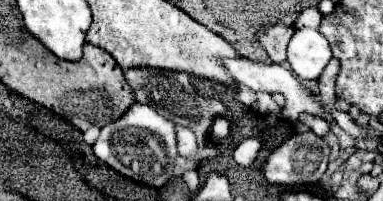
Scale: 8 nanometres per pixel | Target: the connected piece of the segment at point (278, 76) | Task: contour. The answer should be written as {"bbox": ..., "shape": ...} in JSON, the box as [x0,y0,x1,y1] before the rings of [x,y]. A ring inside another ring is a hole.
{"bbox":[224,58,334,122],"shape":[[[248,58],[224,60],[224,64],[226,64],[226,68],[230,70],[230,74],[234,76],[236,82],[240,82],[240,84],[256,90],[256,92],[268,92],[268,94],[276,94],[276,92],[278,92],[278,94],[282,94],[282,96],[286,98],[286,106],[282,108],[284,120],[294,122],[294,120],[298,120],[298,116],[300,116],[302,112],[312,114],[312,116],[318,116],[318,118],[324,118],[324,120],[328,120],[328,122],[334,120],[332,114],[330,114],[330,110],[326,110],[326,108],[316,100],[314,92],[308,90],[308,88],[306,88],[294,74],[290,74],[290,70],[286,70],[284,66],[280,66],[280,64],[258,64],[258,62],[252,62],[252,60],[248,60]]]}

